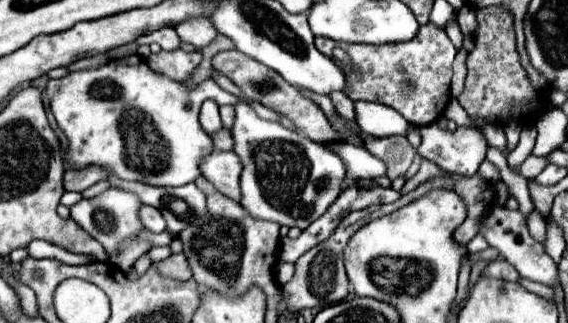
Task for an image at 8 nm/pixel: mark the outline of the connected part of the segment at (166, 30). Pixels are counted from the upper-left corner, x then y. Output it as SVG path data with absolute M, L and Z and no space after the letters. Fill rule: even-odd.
M162 27L158 31L152 31L152 33L146 33L146 35L140 35L136 39L138 45L150 45L150 43L158 43L162 49L166 51L172 51L180 45L180 39L176 35L176 31L172 27Z

